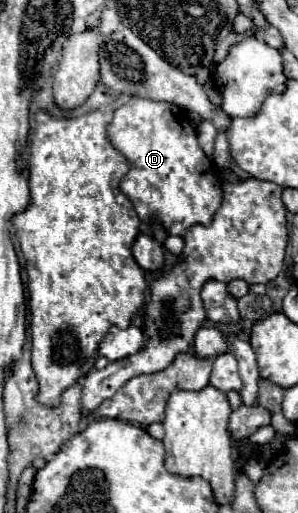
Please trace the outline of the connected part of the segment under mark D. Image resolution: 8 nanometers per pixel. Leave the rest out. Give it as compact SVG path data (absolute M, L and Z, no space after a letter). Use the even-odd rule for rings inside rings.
M132 96L124 106L114 110L106 132L110 144L130 164L120 190L132 200L142 222L152 224L158 220L166 234L180 238L184 238L190 226L208 226L212 222L214 212L222 204L222 182L210 172L214 170L214 162L202 152L196 140L196 128L190 126L184 108Z

